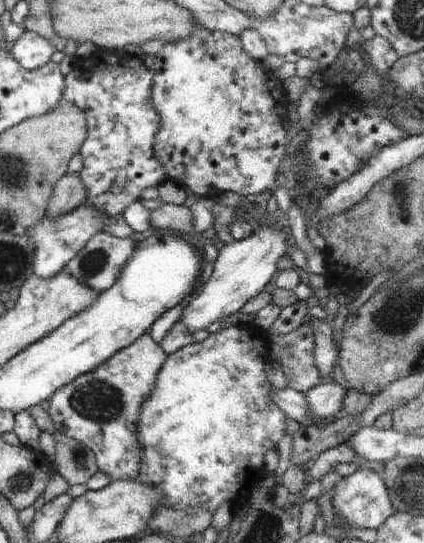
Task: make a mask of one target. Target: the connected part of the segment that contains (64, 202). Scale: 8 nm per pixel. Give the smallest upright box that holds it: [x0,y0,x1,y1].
[45,173,88,219]

